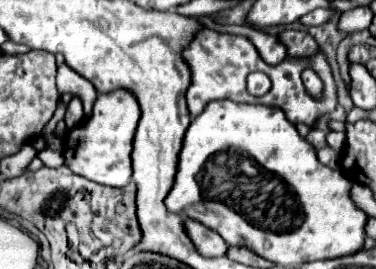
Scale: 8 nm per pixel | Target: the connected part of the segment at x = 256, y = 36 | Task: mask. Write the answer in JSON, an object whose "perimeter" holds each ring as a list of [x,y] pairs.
{"perimeter":[[[209,16],[196,18],[200,20],[205,27],[217,32],[228,32],[228,34],[242,35],[252,40],[252,44],[256,46],[256,50],[260,52],[260,56],[268,62],[268,64],[278,64],[286,58],[286,48],[284,44],[278,40],[278,36],[248,28],[248,26],[241,25],[221,25],[214,22]]]}

